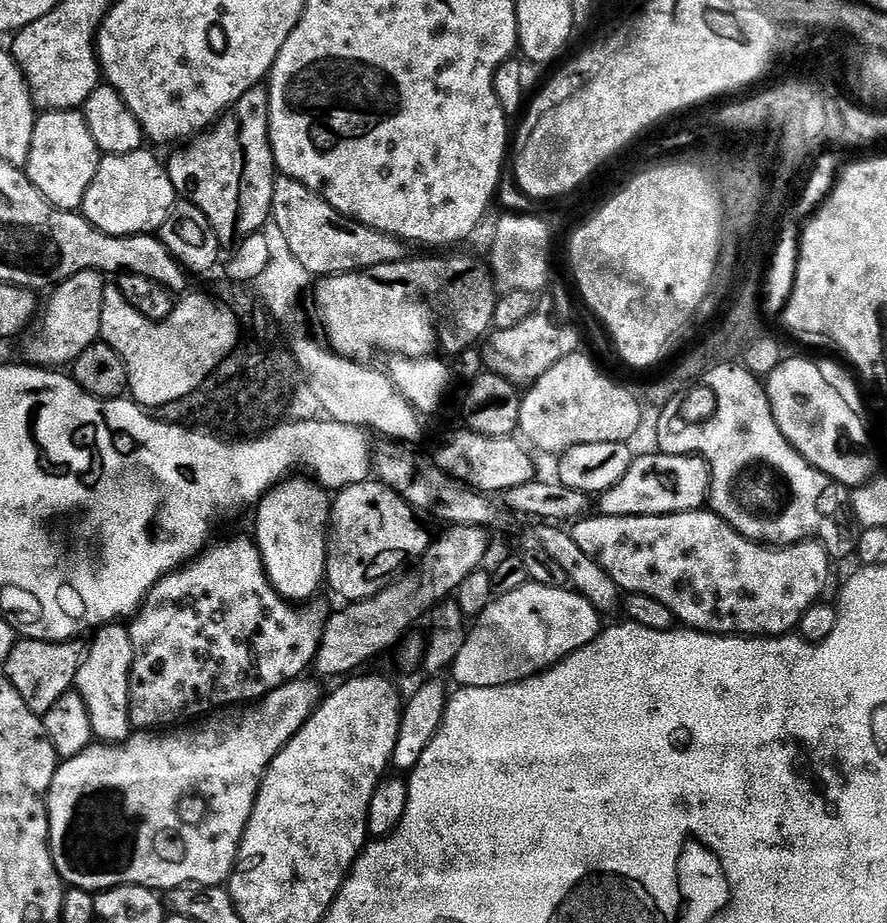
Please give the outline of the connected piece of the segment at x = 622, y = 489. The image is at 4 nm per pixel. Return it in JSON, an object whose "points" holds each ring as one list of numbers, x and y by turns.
{"points":[[653,451,653,456,637,455,630,470,622,474,622,482,599,493,601,516,669,516,679,512,703,509,710,500,712,473,701,457,675,456,669,452]]}

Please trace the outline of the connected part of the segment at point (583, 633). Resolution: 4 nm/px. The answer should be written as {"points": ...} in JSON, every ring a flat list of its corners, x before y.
{"points":[[531,582,523,584,518,590,510,590,510,594,496,596,483,613,475,617,476,624,467,629,462,651,452,663,450,676,457,680,460,688,489,688,490,686,506,686,516,684,535,676,538,672,564,660,570,653,577,652,586,646,602,631,601,613,597,612,587,598,567,587,551,588]]}

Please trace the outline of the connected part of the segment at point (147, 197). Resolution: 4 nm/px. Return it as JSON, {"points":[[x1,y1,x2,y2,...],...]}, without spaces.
{"points":[[141,150,125,156,105,155,101,159,94,182,86,190,82,215,108,236,147,236,159,233,177,202,167,167,148,150]]}

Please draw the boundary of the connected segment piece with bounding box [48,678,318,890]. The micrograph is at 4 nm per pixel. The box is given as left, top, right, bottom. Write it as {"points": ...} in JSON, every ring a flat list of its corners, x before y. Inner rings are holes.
{"points":[[307,678,289,679,280,688,253,703,251,706,236,706,223,713,224,720,208,720,201,726,200,732,176,732,180,730,136,730,123,744,93,743,81,756,73,760,63,761,57,767,52,785,48,791,50,809,50,843,52,854,57,858,76,856,80,864,84,864,83,887,89,890,117,888,119,884,141,884,157,890,171,890,186,882,202,882,203,884,223,885,236,867,236,853,240,850,240,840,244,836,244,828,252,813,264,774,269,764,279,752,288,745,288,740,308,721,309,716,318,707,316,688]]}

